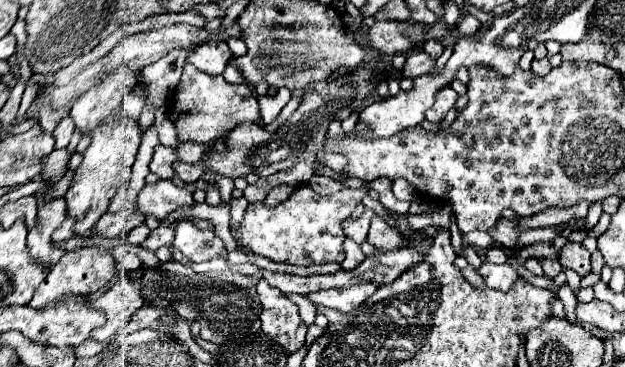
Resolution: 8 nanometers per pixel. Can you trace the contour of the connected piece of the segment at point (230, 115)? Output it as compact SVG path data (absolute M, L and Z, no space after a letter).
M185 64L183 76L175 88L175 98L169 110L169 118L177 130L179 142L211 142L233 130L241 122L259 124L257 96L247 96L247 84L229 84L223 76L211 76L199 72L195 66Z

